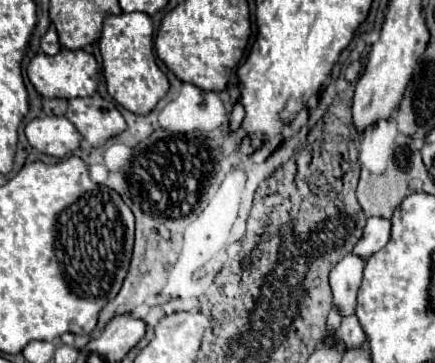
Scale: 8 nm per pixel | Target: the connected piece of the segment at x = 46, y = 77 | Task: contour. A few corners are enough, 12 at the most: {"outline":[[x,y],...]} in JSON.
{"outline":[[85,50],[37,54],[27,76],[45,98],[91,96],[99,64]]}

